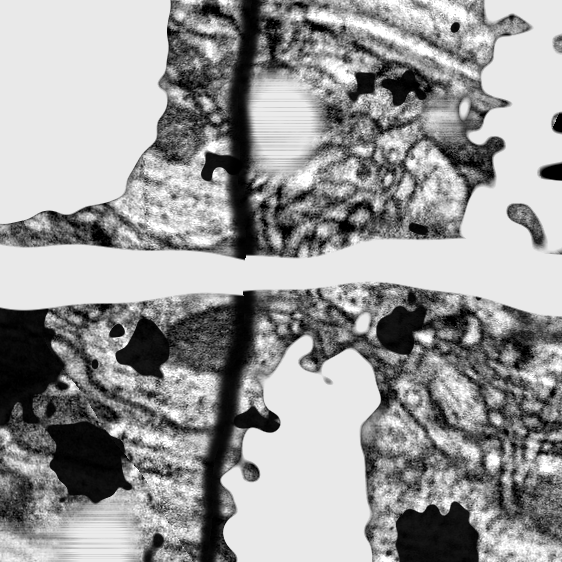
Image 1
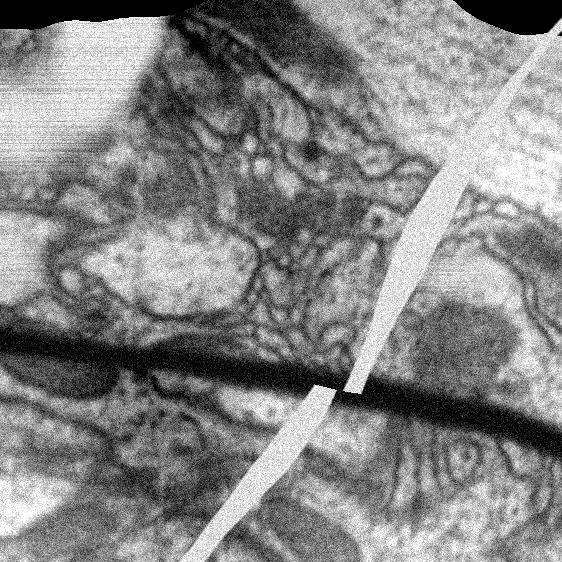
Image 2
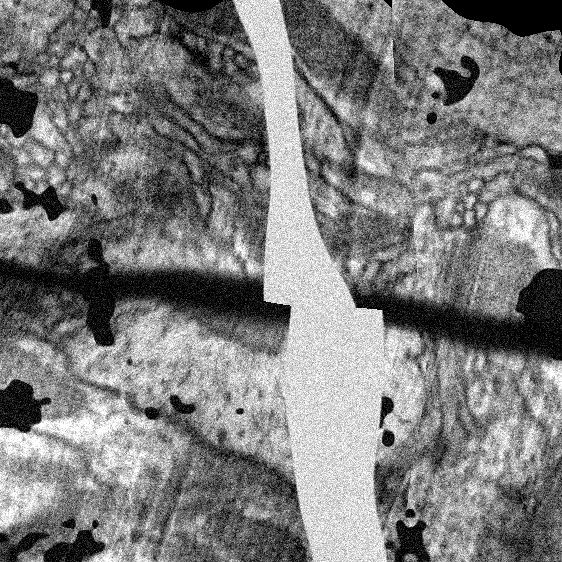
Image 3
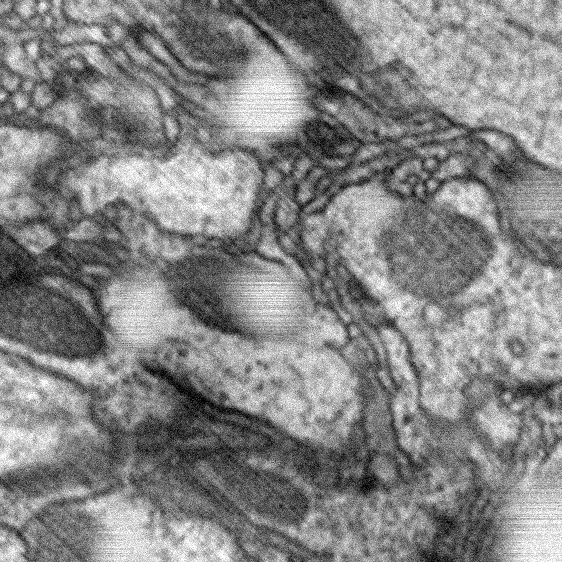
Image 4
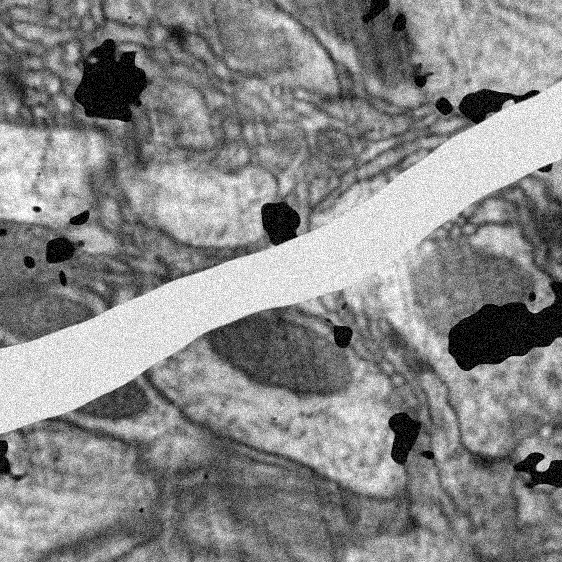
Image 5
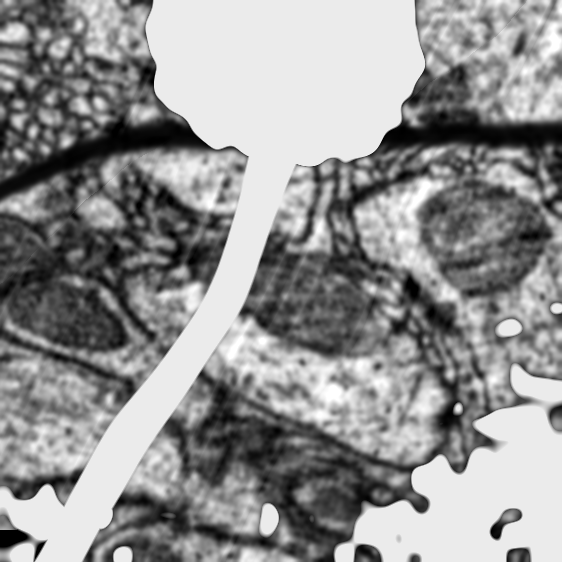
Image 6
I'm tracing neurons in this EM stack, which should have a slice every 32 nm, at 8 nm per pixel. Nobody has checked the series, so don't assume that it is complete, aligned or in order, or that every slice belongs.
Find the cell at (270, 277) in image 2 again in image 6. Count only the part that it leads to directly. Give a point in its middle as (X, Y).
(343, 225)

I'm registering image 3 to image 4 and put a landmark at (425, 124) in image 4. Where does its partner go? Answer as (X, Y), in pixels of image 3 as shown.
(466, 147)

